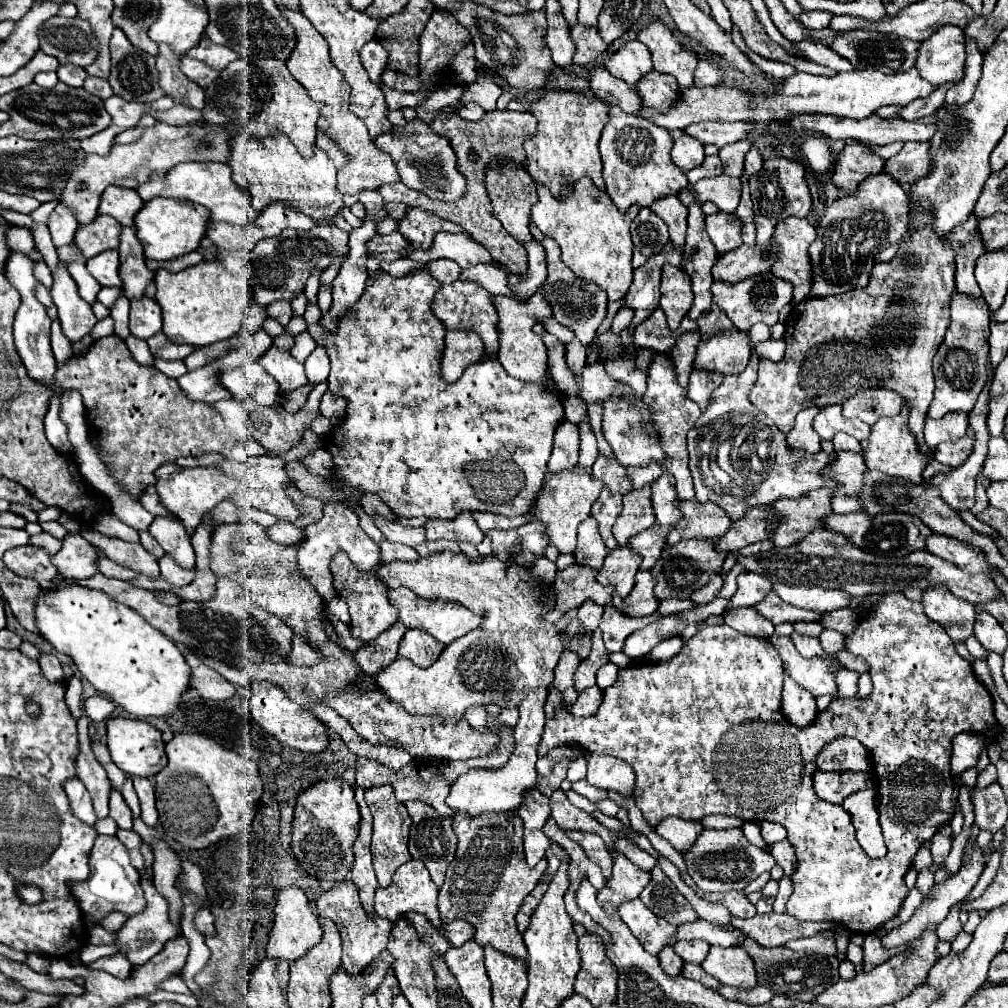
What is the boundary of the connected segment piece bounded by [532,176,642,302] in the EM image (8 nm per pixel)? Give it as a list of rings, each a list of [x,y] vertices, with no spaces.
[[[590,176],[564,184],[560,196],[552,196],[544,184],[536,182],[536,194],[538,202],[532,206],[532,220],[546,236],[560,244],[562,262],[574,272],[574,276],[598,284],[608,294],[610,302],[626,296],[632,284],[632,240],[628,228],[642,206],[634,204],[620,212],[610,196],[596,188]]]

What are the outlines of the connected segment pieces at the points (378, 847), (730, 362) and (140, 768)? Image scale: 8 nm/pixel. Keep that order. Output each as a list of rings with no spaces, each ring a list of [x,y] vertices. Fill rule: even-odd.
[[[388,784],[374,786],[366,790],[366,804],[370,806],[370,812],[374,816],[374,834],[372,834],[372,858],[374,858],[374,870],[380,886],[388,886],[392,882],[392,876],[396,868],[404,862],[408,862],[412,856],[408,852],[408,830],[410,830],[410,816],[402,802],[396,800],[394,790],[388,788]]]
[[[742,330],[720,332],[706,342],[698,344],[694,370],[720,372],[724,376],[742,372],[750,360],[748,338]]]
[[[110,718],[106,722],[106,740],[112,760],[118,768],[122,768],[130,776],[154,776],[158,774],[166,764],[164,754],[164,740],[160,736],[160,730],[156,730],[152,724],[142,720],[130,720],[130,718]]]

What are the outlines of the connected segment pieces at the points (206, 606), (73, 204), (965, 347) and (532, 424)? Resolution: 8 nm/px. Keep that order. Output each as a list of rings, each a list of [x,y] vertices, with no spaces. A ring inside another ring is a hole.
[[[96,574],[94,578],[80,580],[86,588],[96,588],[102,592],[108,592],[108,596],[114,596],[114,600],[120,600],[122,604],[128,604],[136,612],[140,612],[154,628],[158,628],[162,634],[166,634],[170,640],[174,640],[178,646],[196,650],[206,658],[220,660],[224,664],[234,664],[236,660],[248,660],[248,662],[286,662],[292,652],[292,628],[284,624],[274,614],[264,612],[258,608],[244,586],[240,586],[238,580],[232,578],[218,578],[216,584],[216,596],[208,602],[180,602],[178,606],[166,606],[158,600],[158,596],[152,590],[136,588],[128,580],[118,578],[106,578],[104,574]]]
[[[158,122],[156,126],[144,130],[138,142],[114,144],[110,154],[106,156],[88,154],[84,164],[76,168],[76,172],[72,172],[60,202],[68,204],[76,212],[80,224],[86,224],[88,220],[96,218],[100,196],[104,188],[110,184],[136,188],[136,184],[142,184],[144,180],[148,180],[152,172],[168,172],[168,168],[174,168],[180,162],[224,162],[224,156],[230,156],[228,138],[224,130],[220,130],[220,126],[170,126],[170,124]]]
[[[962,292],[952,294],[950,304],[950,326],[934,356],[934,378],[936,390],[934,400],[928,408],[928,418],[940,418],[946,412],[960,410],[970,412],[978,400],[978,394],[988,384],[988,304],[982,296],[966,296]]]
[[[378,270],[374,278],[366,280],[366,288],[360,300],[346,308],[344,314],[338,318],[338,328],[328,332],[322,328],[320,320],[308,324],[308,334],[326,348],[330,356],[330,376],[328,376],[328,390],[332,394],[340,394],[348,398],[348,420],[344,418],[336,424],[330,434],[324,436],[324,450],[332,454],[332,478],[328,482],[332,488],[344,494],[344,502],[340,500],[324,500],[324,516],[302,528],[304,538],[294,546],[298,572],[308,580],[308,584],[318,592],[318,596],[328,602],[336,596],[334,578],[330,570],[330,562],[338,552],[346,552],[352,564],[368,572],[382,562],[380,546],[360,530],[358,514],[354,512],[360,506],[360,498],[364,494],[376,494],[382,502],[386,502],[392,512],[398,516],[434,516],[442,520],[452,520],[462,512],[482,510],[494,512],[508,518],[528,514],[534,496],[540,492],[546,476],[546,464],[552,452],[552,438],[558,424],[564,420],[564,406],[562,406],[562,392],[556,388],[550,370],[546,370],[544,384],[524,382],[512,378],[502,364],[498,362],[498,354],[484,356],[482,360],[464,368],[460,380],[446,382],[442,378],[442,354],[444,354],[444,336],[446,328],[440,318],[436,318],[432,304],[436,292],[442,284],[432,278],[432,274],[422,270],[412,270],[402,278],[394,278],[384,270]],[[488,456],[500,456],[500,460],[512,460],[520,472],[524,472],[524,488],[508,500],[508,504],[480,504],[476,496],[472,496],[472,488],[468,488],[466,472],[468,460],[486,460]]]

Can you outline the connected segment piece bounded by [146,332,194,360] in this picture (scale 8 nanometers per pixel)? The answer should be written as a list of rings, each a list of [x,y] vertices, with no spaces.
[[[162,332],[148,338],[146,340],[148,346],[150,346],[150,352],[154,358],[162,358],[162,360],[184,360],[194,348],[192,346],[178,346],[178,344],[172,344]]]

